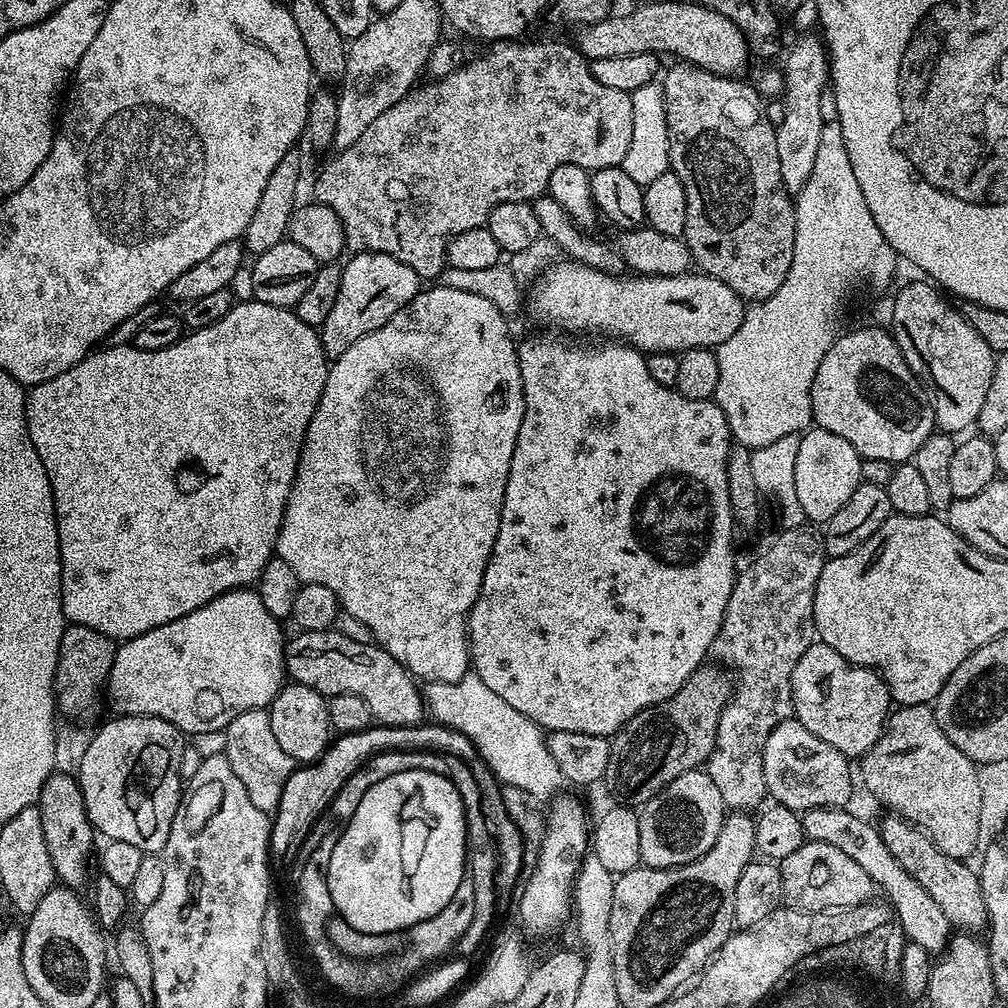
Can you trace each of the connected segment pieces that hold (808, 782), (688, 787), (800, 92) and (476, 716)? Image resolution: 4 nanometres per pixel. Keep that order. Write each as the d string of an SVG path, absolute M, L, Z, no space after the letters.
M795 718L783 720L774 730L770 730L770 738L766 738L766 746L762 750L762 770L766 774L766 790L775 803L793 808L798 813L805 813L811 808L842 808L852 796L852 768L849 757L844 756L830 742L822 742L815 734L810 734L806 726Z
M699 768L679 775L639 809L641 863L647 868L666 869L697 860L714 846L727 810L718 786L707 771Z
M800 34L800 37L792 44L792 49L787 52L783 57L784 64L782 63L782 71L786 77L786 87L782 93L782 99L784 105L786 106L786 115L784 121L782 121L782 126L776 128L776 141L778 142L778 166L782 170L782 182L786 186L786 190L790 193L797 194L799 193L804 186L806 186L806 180L810 178L810 172L814 170L814 157L817 156L818 142L821 141L822 128L826 123L826 116L824 116L824 96L826 100L826 89L830 84L830 61L828 59L828 50L827 47L819 35L812 36L816 34Z
M469 674L458 682L425 683L422 695L427 715L435 723L466 734L501 784L519 786L538 798L555 797L563 789L560 787L565 787L564 775L550 754L545 733L530 718L526 718L526 714L514 710L514 706L498 698L498 694L494 694L482 678Z

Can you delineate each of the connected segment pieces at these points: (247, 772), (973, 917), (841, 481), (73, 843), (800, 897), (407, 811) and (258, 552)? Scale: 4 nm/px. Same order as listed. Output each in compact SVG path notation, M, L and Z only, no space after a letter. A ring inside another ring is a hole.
M263 708L246 710L234 718L226 729L228 747L226 755L230 766L234 766L234 774L238 774L242 786L246 786L246 794L250 794L250 802L258 806L258 810L275 813L278 802L282 802L282 790L286 790L286 782L290 774L295 772L298 764L278 746L274 738L274 730L270 730L270 718Z
M895 814L886 815L884 821L879 821L880 837L886 842L886 850L894 854L898 866L906 870L925 888L938 902L942 914L951 922L953 929L964 934L979 933L988 924L988 911L982 898L982 886L979 875L967 868L964 860L948 857L935 845L923 829L916 827L910 821Z
M812 426L800 436L798 458L794 465L794 490L798 490L798 502L804 511L805 521L816 526L823 526L830 518L834 518L834 514L838 514L838 510L842 510L842 506L846 506L846 502L850 502L850 494L854 494L854 490L862 482L861 459L862 457L854 450L854 446L846 442L846 438L838 438L838 434L830 434L830 430L825 428Z
M57 771L42 786L38 807L42 814L42 830L46 833L46 846L50 850L50 862L54 862L57 881L73 890L80 890L89 883L88 859L93 859L92 836L94 829L88 820L86 802L82 798L79 779L75 775Z
M808 840L798 846L794 854L779 861L778 867L782 874L782 900L789 908L812 912L834 904L853 904L866 895L874 894L874 885L866 870L862 870L854 858L846 858L838 846L826 846L826 842Z
M422 769L390 774L366 790L358 808L343 825L331 855L330 896L335 915L354 930L372 935L403 933L416 923L434 917L457 890L466 873L466 822L462 798L452 780L443 773Z
M248 298L245 304L240 304L240 302L233 303L232 309L226 314L226 318L214 322L214 326L206 326L205 328L189 331L181 336L178 342L174 342L174 346L166 346L166 350L138 350L135 346L108 346L103 350L96 350L85 356L82 362L78 362L74 366L70 366L70 370L58 374L58 378L50 378L50 382L42 382L35 385L27 393L24 405L26 406L26 418L28 419L28 433L34 442L34 450L38 450L38 458L42 458L42 466L46 466L46 474L50 478L50 486L54 494L54 510L56 511L58 542L60 543L60 565L62 566L60 589L62 590L62 610L64 611L65 621L68 624L90 626L90 630L98 630L98 634L106 634L111 640L123 642L146 634L166 622L174 622L178 618L198 610L198 606L206 606L206 602L218 598L224 592L230 592L234 588L246 588L255 585L259 581L266 562L272 560L276 551L276 539L280 533L286 502L290 498L290 490L296 477L296 467L298 466L300 451L304 445L304 435L310 426L310 418L314 418L314 410L318 406L318 398L322 398L322 390L326 386L329 367L330 361L324 354L324 347L320 341L320 333L317 329L306 326L306 322L302 322L296 317L295 311L279 308L278 306L270 306L269 304L258 302L254 298Z

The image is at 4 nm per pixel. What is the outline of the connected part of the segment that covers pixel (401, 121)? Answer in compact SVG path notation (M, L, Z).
M536 40L533 44L520 44L524 42L496 42L491 45L492 48L485 56L480 56L477 60L472 60L469 64L461 63L459 66L452 69L450 74L433 79L432 84L421 83L419 86L412 89L407 96L403 96L398 103L390 106L390 110L386 110L386 114L382 114L379 118L374 118L374 122L370 122L370 127L359 136L358 142L354 142L354 146L346 146L339 149L335 154L336 157L321 170L316 176L316 185L313 186L312 192L314 195L315 203L325 204L330 206L330 210L334 210L334 214L338 214L338 218L344 227L344 247L349 253L355 254L358 252L377 252L378 254L390 254L390 258L398 258L398 262L402 262L406 266L410 266L410 270L414 270L414 274L418 274L421 281L432 282L440 271L445 271L448 263L448 246L451 244L452 239L458 234L466 234L475 228L483 228L488 223L488 215L496 206L502 202L522 202L527 200L533 202L540 196L545 195L548 191L548 183L550 182L550 174L553 173L558 166L563 163L577 163L588 170L589 173L597 172L603 168L619 168L624 163L626 158L626 150L630 150L630 133L634 131L634 106L632 105L632 97L629 93L622 90L613 90L611 86L602 86L602 82L598 82L598 78L594 78L592 73L592 65L587 56L580 53L579 47L568 44L555 44L552 40Z

